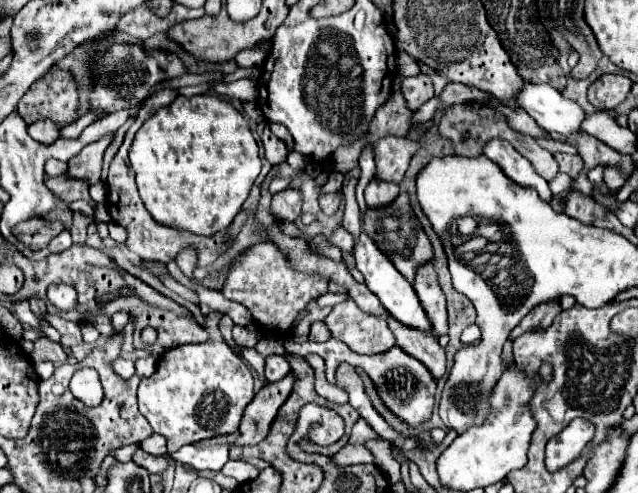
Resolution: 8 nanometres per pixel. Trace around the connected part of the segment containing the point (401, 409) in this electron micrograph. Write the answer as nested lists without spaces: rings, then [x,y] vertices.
[[[330,338],[328,342],[322,342],[322,344],[310,342],[310,340],[304,342],[304,344],[296,344],[294,340],[286,340],[284,346],[286,346],[288,352],[298,352],[302,356],[318,354],[326,362],[326,380],[330,384],[336,382],[336,370],[342,362],[346,362],[354,368],[362,368],[370,376],[380,400],[384,402],[384,406],[390,408],[400,420],[404,420],[412,428],[430,420],[430,416],[432,416],[436,380],[430,376],[430,372],[426,372],[426,366],[422,366],[418,360],[414,360],[410,354],[406,354],[398,346],[390,348],[388,352],[374,354],[374,356],[358,356],[358,354],[350,352],[350,348],[346,348],[346,344],[342,344],[340,340],[334,340],[334,338]]]

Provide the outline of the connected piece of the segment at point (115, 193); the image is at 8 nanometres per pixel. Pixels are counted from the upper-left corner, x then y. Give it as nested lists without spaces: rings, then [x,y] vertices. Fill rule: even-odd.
[[[166,88],[166,90],[160,90],[160,92],[156,92],[156,94],[150,96],[150,106],[152,106],[152,109],[147,105],[140,108],[135,121],[125,135],[122,146],[118,150],[118,154],[114,156],[114,160],[112,160],[112,164],[110,164],[108,182],[106,182],[106,184],[110,186],[110,192],[108,192],[108,196],[106,196],[106,208],[108,208],[108,212],[110,212],[110,216],[112,216],[112,220],[128,230],[126,246],[128,246],[134,254],[138,254],[140,260],[156,260],[156,262],[168,264],[168,262],[176,260],[176,256],[178,256],[182,250],[192,248],[192,250],[196,252],[196,256],[198,256],[196,266],[198,266],[198,268],[204,268],[204,266],[212,264],[212,262],[230,246],[230,242],[238,236],[242,224],[246,222],[246,212],[240,212],[240,214],[234,218],[234,222],[228,226],[228,230],[218,232],[216,236],[210,236],[210,238],[206,238],[206,236],[196,236],[196,234],[190,234],[190,232],[182,232],[182,230],[176,230],[176,228],[170,228],[170,226],[156,224],[156,222],[152,220],[150,212],[146,212],[146,208],[144,208],[144,204],[142,204],[142,200],[140,200],[140,196],[138,196],[136,182],[134,182],[134,170],[130,168],[130,158],[128,158],[128,152],[130,152],[130,146],[132,146],[135,134],[145,120],[147,120],[151,114],[154,114],[156,110],[160,110],[160,108],[172,104],[174,98],[176,98],[176,90],[168,90],[168,88]],[[228,236],[230,236],[230,242],[226,244],[224,240],[226,240]]]

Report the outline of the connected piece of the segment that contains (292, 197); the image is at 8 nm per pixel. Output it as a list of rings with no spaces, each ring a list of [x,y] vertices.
[[[286,188],[272,198],[272,212],[278,220],[294,222],[302,210],[302,192],[296,188]]]

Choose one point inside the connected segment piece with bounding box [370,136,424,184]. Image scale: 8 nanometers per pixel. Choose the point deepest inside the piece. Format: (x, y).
(393, 154)

